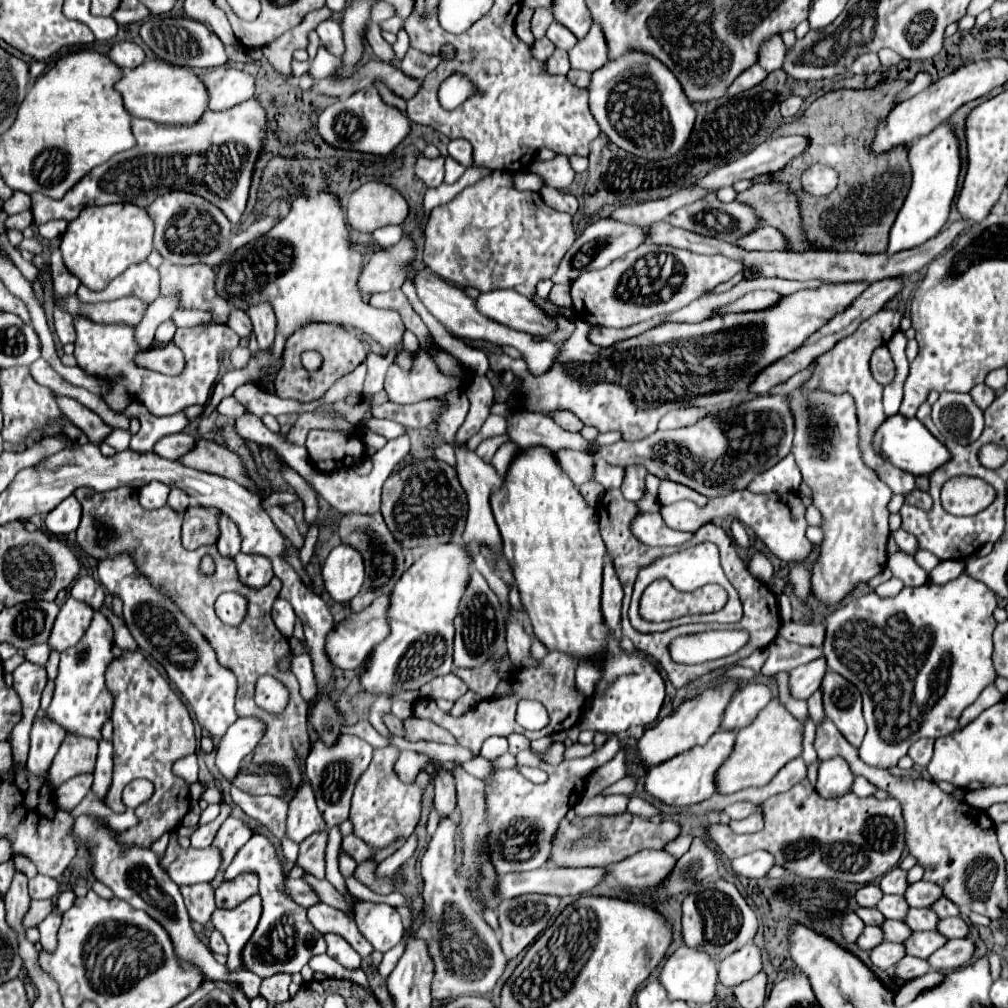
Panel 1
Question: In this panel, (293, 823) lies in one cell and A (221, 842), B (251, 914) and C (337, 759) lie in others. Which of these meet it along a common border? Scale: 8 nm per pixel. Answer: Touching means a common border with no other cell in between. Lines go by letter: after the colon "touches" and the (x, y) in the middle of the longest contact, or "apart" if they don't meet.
A: apart
B: apart
C: touches (315, 800)

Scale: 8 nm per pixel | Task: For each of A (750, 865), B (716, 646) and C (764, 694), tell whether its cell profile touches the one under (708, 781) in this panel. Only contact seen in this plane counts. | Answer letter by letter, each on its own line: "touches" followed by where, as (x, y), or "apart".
A: apart
B: apart
C: touches (729, 729)

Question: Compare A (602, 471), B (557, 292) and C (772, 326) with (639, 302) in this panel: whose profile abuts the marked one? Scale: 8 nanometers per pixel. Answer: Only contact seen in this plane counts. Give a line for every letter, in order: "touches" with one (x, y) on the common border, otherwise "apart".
A: apart
B: touches (571, 297)
C: touches (586, 322)

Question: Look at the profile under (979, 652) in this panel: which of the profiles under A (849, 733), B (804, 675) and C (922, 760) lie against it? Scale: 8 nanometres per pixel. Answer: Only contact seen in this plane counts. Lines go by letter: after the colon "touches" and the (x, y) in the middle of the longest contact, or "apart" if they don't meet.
A: touches (861, 700)
B: touches (825, 659)
C: touches (917, 740)

